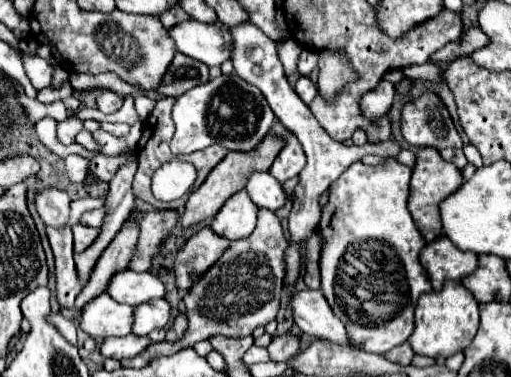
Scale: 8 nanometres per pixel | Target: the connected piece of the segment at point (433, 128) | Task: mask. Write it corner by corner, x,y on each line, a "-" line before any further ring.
426,92
404,106
402,136
414,146
432,146
436,150
462,148
462,138
456,132
446,106
432,92

